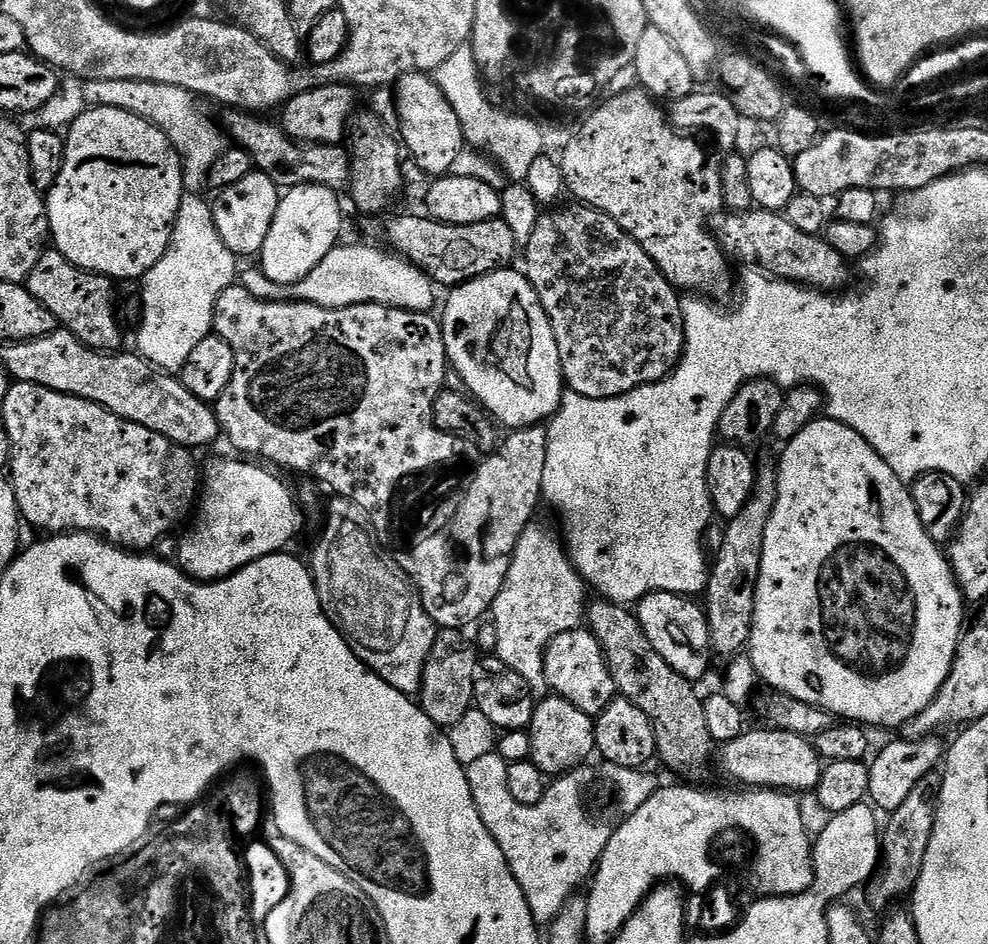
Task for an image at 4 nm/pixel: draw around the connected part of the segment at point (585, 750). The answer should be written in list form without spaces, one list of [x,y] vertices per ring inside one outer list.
[[[555,694],[548,695],[535,705],[528,734],[530,734],[530,759],[548,778],[558,778],[583,767],[583,763],[595,753],[595,719],[568,699],[562,699]]]

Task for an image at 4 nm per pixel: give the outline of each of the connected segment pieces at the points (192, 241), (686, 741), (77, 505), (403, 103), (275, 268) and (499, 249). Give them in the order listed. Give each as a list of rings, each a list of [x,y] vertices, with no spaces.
[[[200,194],[182,198],[167,254],[142,277],[144,321],[135,347],[151,364],[173,374],[180,372],[202,338],[213,335],[218,298],[233,287],[238,276],[238,257],[223,241],[212,213],[213,205],[204,198]]]
[[[596,598],[587,605],[587,627],[596,635],[600,645],[604,648],[605,653],[610,661],[610,667],[618,681],[618,692],[623,699],[634,702],[638,710],[642,710],[650,718],[656,734],[656,749],[658,751],[659,763],[664,763],[666,767],[673,768],[674,771],[680,772],[685,768],[688,772],[700,772],[708,763],[714,760],[714,741],[712,731],[706,722],[706,710],[701,693],[696,693],[693,681],[688,680],[682,674],[678,674],[650,646],[650,638],[640,625],[640,617],[635,611],[627,607],[613,604],[611,600]]]
[[[16,382],[9,387],[6,406],[2,410],[6,417],[10,433],[10,475],[12,489],[20,507],[21,517],[28,520],[36,528],[41,528],[44,534],[67,534],[70,532],[90,532],[115,544],[125,550],[152,550],[162,537],[175,533],[184,519],[187,521],[193,515],[202,491],[202,472],[196,468],[196,460],[189,449],[181,444],[166,439],[162,434],[150,430],[146,426],[138,426],[129,420],[123,420],[118,414],[106,410],[100,404],[90,402],[86,398],[78,398],[70,394],[62,394],[58,390],[50,390],[46,386],[38,386],[30,382]]]
[[[411,72],[404,75],[394,86],[398,134],[410,150],[415,164],[430,178],[449,175],[452,165],[466,149],[467,140],[458,114],[445,96],[435,79],[422,72]]]
[[[303,184],[287,189],[281,195],[278,214],[274,214],[274,226],[270,228],[270,234],[266,234],[266,242],[258,253],[258,267],[274,286],[296,284],[306,278],[306,274],[310,274],[310,270],[314,270],[314,266],[318,266],[318,262],[322,262],[322,258],[326,258],[326,254],[337,247],[339,240],[336,239],[339,238],[340,227],[344,224],[344,212],[340,209],[340,200],[336,196],[339,195],[325,184]]]
[[[427,214],[421,216],[396,216],[384,224],[387,247],[427,272],[437,285],[451,290],[479,276],[507,269],[516,256],[518,243],[514,231],[502,218],[474,222],[470,226],[454,226],[433,220]]]

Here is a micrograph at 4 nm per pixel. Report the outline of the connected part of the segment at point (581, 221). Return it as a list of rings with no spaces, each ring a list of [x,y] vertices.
[[[596,208],[548,210],[526,244],[528,281],[536,288],[560,350],[564,383],[586,398],[624,396],[644,384],[665,380],[684,356],[684,305],[681,293],[662,274],[650,254],[618,222]]]

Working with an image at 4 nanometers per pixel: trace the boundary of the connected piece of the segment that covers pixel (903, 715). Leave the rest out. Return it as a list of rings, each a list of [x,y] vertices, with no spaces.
[[[817,418],[811,420],[792,440],[787,441],[783,448],[784,454],[780,458],[780,464],[778,463],[777,501],[774,503],[774,510],[770,514],[770,520],[766,527],[765,549],[762,550],[761,576],[760,581],[757,582],[756,605],[754,606],[750,657],[756,668],[756,673],[763,680],[763,683],[765,680],[772,687],[772,690],[777,693],[790,698],[798,698],[802,702],[823,708],[825,712],[831,712],[833,717],[843,718],[845,721],[855,722],[861,726],[871,726],[870,724],[873,724],[876,728],[903,729],[906,722],[910,722],[918,714],[922,714],[922,710],[926,710],[926,706],[930,706],[930,702],[934,702],[934,698],[940,693],[946,678],[952,672],[952,667],[956,661],[956,652],[960,648],[961,639],[966,631],[966,623],[964,624],[964,607],[966,607],[964,589],[961,588],[959,580],[956,579],[956,573],[952,571],[952,562],[948,559],[945,549],[929,534],[926,526],[922,524],[918,506],[914,506],[911,487],[905,481],[900,480],[898,474],[880,456],[878,450],[862,434],[858,434],[858,430],[852,430],[848,424],[843,424],[840,421]]]

